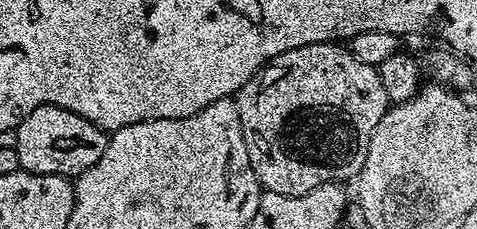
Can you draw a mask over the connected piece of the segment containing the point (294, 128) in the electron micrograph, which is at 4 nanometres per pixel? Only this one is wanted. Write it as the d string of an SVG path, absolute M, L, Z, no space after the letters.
M331 41L295 47L291 51L283 51L283 55L268 61L235 94L235 100L239 111L239 123L243 127L243 139L247 143L249 162L255 171L257 181L261 184L262 190L278 193L279 195L291 195L292 197L295 195L307 195L307 191L311 191L317 185L326 185L332 181L338 183L352 182L357 174L361 172L363 163L367 159L367 147L371 143L371 135L375 131L375 127L379 127L379 119L383 119L385 112L391 108L391 103L387 99L387 90L383 87L383 79L379 79L377 74L377 66L359 63L359 59L355 59L355 55L351 55L344 44Z

